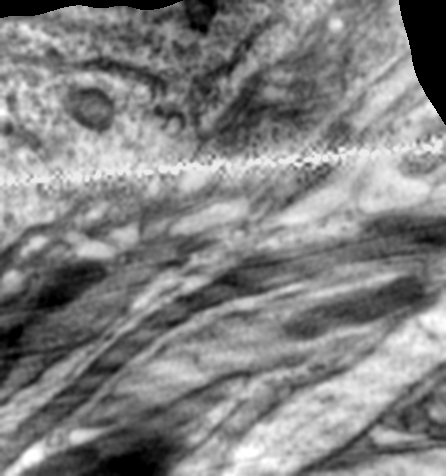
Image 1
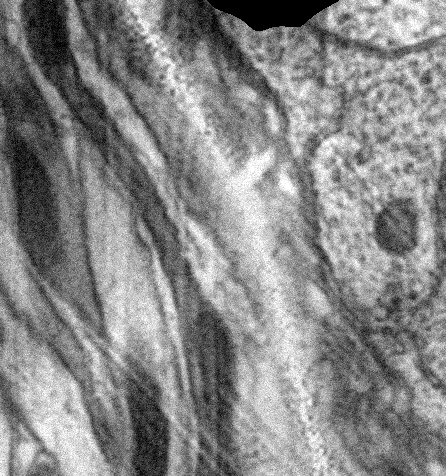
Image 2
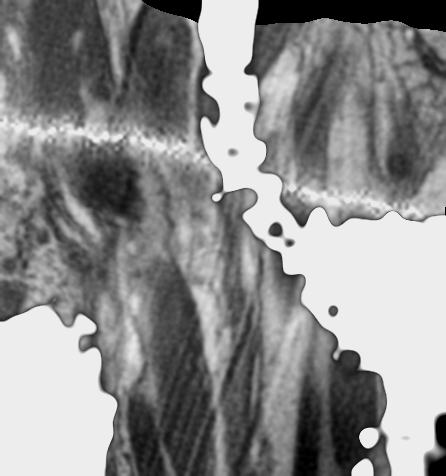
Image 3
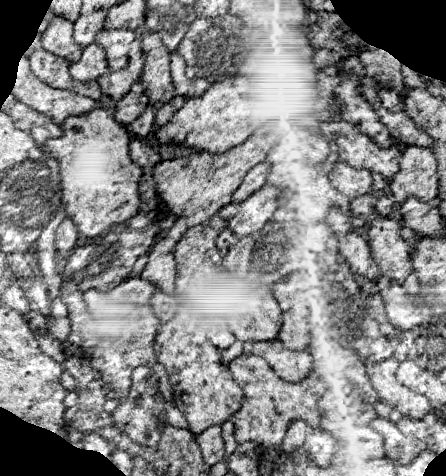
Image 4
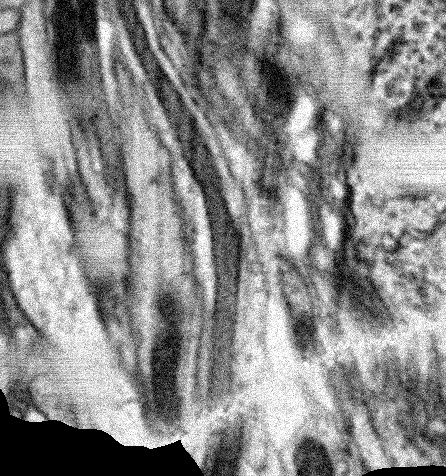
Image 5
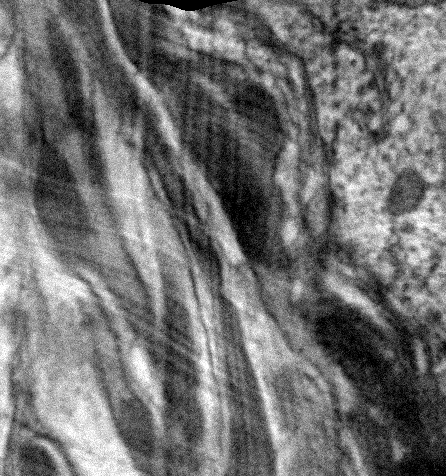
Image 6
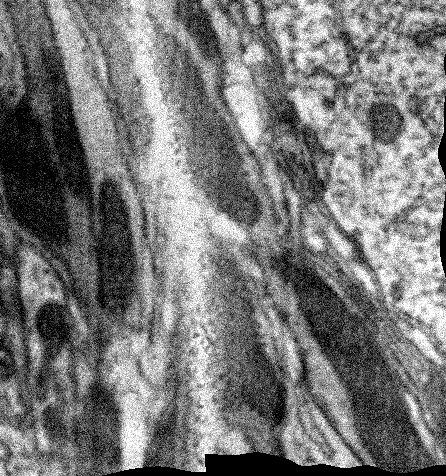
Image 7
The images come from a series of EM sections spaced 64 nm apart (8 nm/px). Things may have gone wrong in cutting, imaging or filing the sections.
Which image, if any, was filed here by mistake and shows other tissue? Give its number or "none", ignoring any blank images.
4

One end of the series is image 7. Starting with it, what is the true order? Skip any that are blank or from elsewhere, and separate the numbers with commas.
7, 3, 6, 2, 1, 5

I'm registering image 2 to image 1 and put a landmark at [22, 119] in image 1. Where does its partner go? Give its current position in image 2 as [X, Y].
[385, 154]

